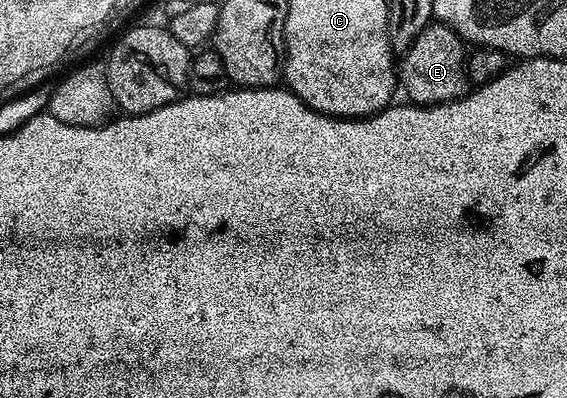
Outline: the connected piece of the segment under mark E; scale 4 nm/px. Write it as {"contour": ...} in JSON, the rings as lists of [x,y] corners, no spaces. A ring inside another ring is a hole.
{"contour":[[[429,24],[399,61],[399,85],[414,105],[441,105],[467,92],[467,45],[450,27]]]}

